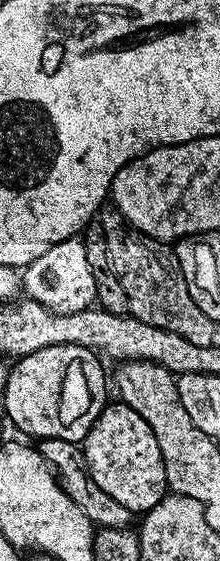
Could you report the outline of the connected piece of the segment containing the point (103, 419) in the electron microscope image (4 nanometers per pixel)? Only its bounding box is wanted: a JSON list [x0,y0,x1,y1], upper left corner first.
[85,399,166,515]

